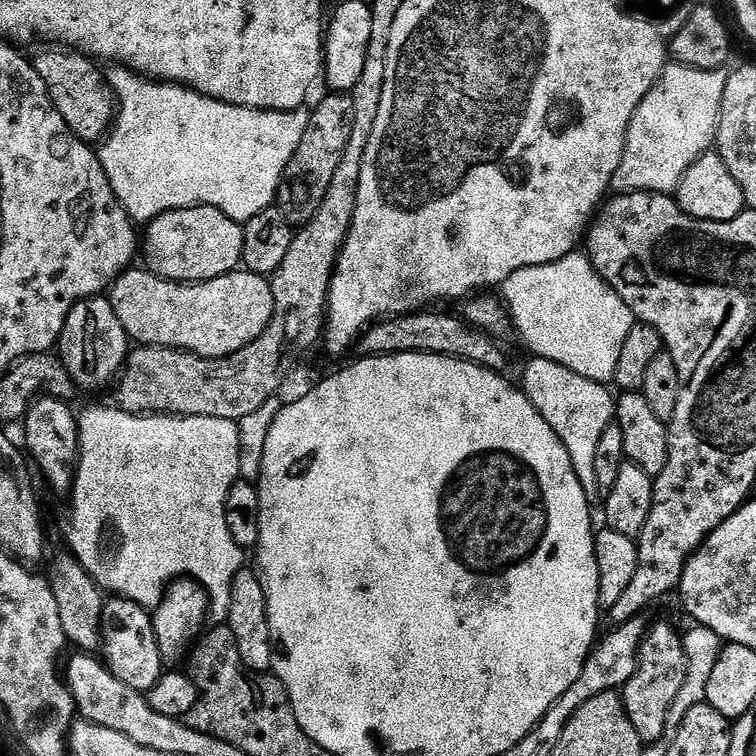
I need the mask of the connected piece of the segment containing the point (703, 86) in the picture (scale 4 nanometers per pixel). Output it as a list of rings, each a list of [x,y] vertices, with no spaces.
[[[673,63],[665,67],[660,80],[646,94],[646,98],[638,106],[634,118],[628,127],[626,146],[622,154],[622,162],[612,179],[612,188],[617,193],[622,192],[663,192],[675,193],[682,182],[686,170],[694,166],[698,157],[703,156],[716,143],[716,127],[722,106],[722,94],[726,90],[728,72],[717,70],[698,70],[697,68],[683,68]]]

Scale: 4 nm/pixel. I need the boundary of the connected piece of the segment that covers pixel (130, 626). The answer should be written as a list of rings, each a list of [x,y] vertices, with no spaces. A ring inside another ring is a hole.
[[[121,596],[105,599],[102,610],[103,663],[115,676],[122,678],[126,686],[134,686],[134,690],[145,694],[160,681],[166,671],[162,655],[159,654],[152,617],[153,613],[149,609]]]

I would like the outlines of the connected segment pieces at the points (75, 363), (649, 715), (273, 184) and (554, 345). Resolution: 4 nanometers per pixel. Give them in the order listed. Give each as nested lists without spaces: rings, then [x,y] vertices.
[[[103,295],[92,296],[72,307],[60,335],[58,355],[77,389],[104,388],[108,383],[109,387],[123,369],[129,351],[128,335],[122,330],[122,322],[118,322],[118,314],[114,314],[111,299]]]
[[[660,620],[656,625],[647,629],[646,635],[640,642],[640,650],[636,669],[622,689],[624,705],[628,711],[634,730],[638,730],[638,738],[645,744],[657,743],[666,734],[666,718],[670,706],[674,706],[674,698],[682,690],[682,682],[686,682],[688,659],[684,649],[684,637],[681,629]]]
[[[116,66],[111,71],[107,73],[108,84],[118,107],[108,135],[99,145],[98,155],[102,170],[106,170],[106,178],[110,178],[110,186],[129,220],[147,226],[163,212],[197,208],[201,204],[222,210],[231,220],[243,222],[276,204],[276,193],[280,191],[286,166],[290,158],[294,158],[302,134],[306,134],[308,112],[304,108],[292,112],[263,112],[212,100],[183,84],[149,80],[128,68]]]
[[[577,250],[558,262],[542,266],[530,266],[510,274],[502,285],[502,303],[508,309],[511,327],[520,335],[520,340],[529,348],[532,356],[550,358],[582,378],[607,385],[615,381],[618,357],[622,354],[622,345],[626,343],[626,334],[630,334],[634,317],[622,298],[594,270],[592,261],[583,251]]]

